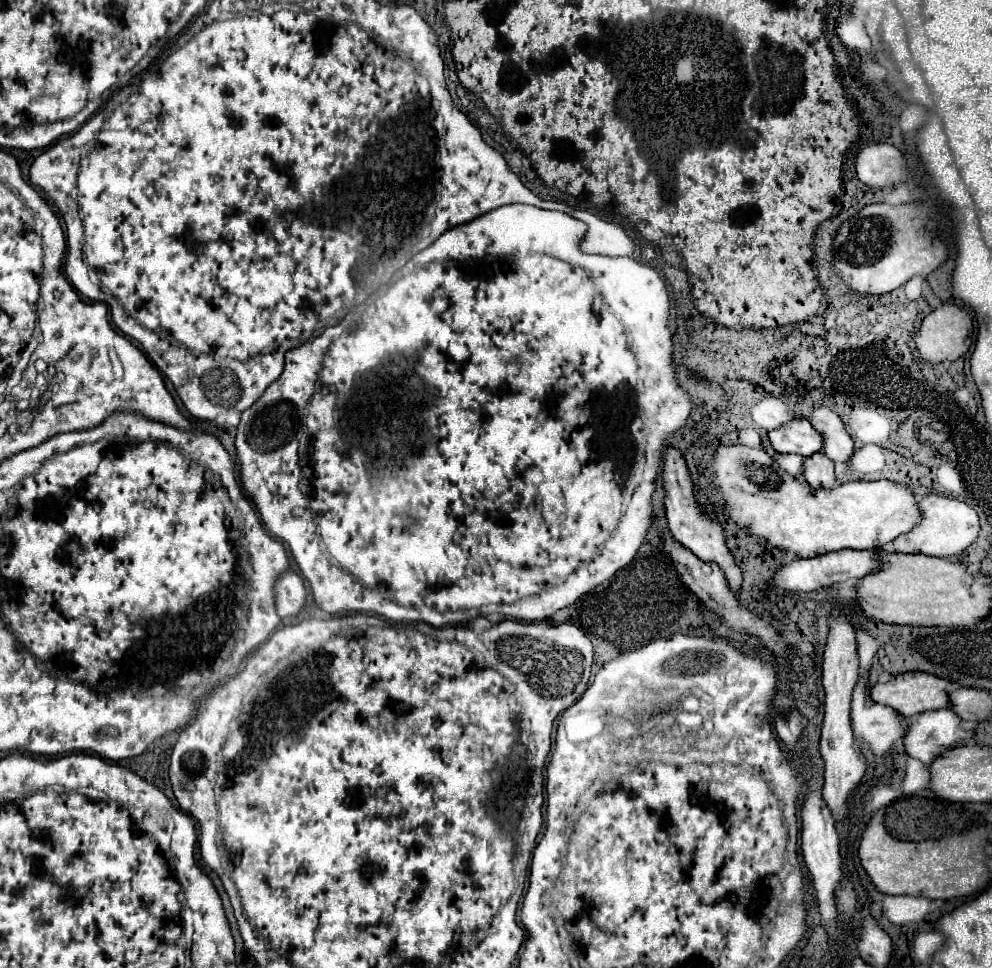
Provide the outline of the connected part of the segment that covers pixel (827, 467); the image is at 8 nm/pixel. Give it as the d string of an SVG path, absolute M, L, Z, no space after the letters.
M812 455L804 463L804 477L812 489L832 489L836 485L834 463L824 455Z

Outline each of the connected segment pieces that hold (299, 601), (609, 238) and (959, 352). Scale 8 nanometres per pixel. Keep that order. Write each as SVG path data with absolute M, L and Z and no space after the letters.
M292 571L284 573L276 583L276 609L280 617L296 617L306 603L304 579Z
M576 209L574 217L588 223L588 235L582 243L584 251L592 251L598 255L608 255L608 257L620 257L620 255L632 257L634 255L634 241L628 237L622 225L602 221L594 213L580 211L580 209Z
M942 303L940 307L936 307L924 321L920 327L920 333L916 335L916 345L918 351L922 355L924 361L928 363L944 363L944 361L956 361L958 357L962 357L970 345L972 345L972 313L968 307L958 307L952 303Z

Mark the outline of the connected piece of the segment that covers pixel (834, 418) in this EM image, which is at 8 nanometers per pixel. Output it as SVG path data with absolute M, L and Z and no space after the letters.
M820 407L812 413L810 421L824 435L824 453L836 465L844 467L848 463L848 459L852 457L852 453L854 453L854 441L846 433L844 423L840 421L840 417L832 409Z

